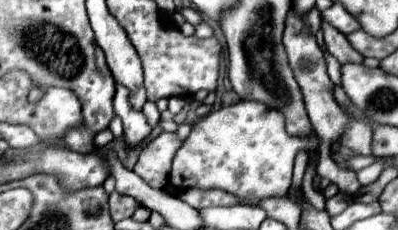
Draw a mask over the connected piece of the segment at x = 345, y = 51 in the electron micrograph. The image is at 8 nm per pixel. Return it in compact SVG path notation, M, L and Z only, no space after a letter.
M322 18L322 32L324 32L324 42L328 46L328 52L340 62L340 64L362 64L362 56L348 44L346 36L342 32L338 32L334 26L330 26L330 22L326 22L326 18Z

